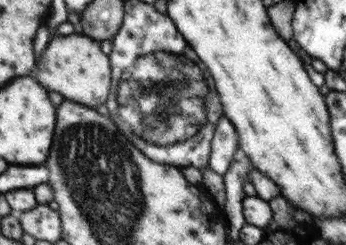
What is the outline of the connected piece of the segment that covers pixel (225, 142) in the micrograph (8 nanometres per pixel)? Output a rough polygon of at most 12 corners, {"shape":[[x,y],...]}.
{"shape":[[218,120],[208,167],[223,176],[240,155],[236,129]]}

